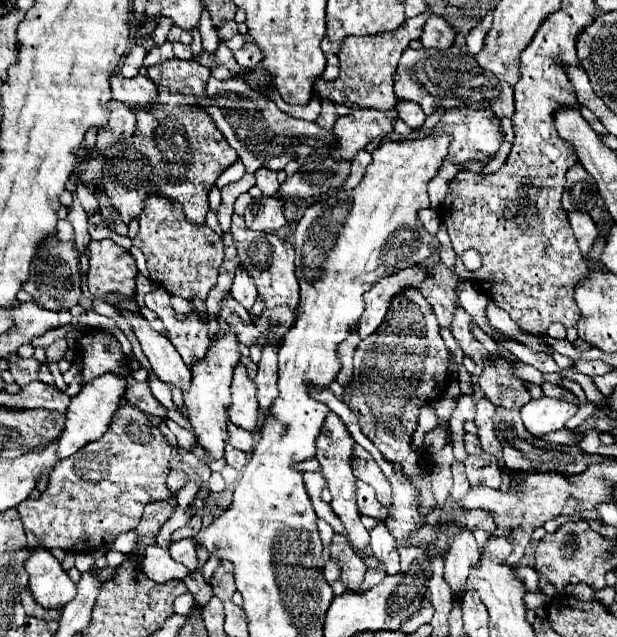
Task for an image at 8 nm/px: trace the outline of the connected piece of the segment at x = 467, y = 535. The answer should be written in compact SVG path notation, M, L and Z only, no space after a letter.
M460 526L452 536L444 562L444 578L450 584L452 592L464 590L466 574L474 562L478 562L478 544L474 540L474 534Z

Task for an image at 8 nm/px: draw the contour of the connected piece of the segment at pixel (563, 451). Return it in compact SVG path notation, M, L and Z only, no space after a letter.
M496 408L494 414L494 430L498 440L502 442L502 454L504 462L510 470L552 470L552 472L562 472L562 474L580 474L586 470L586 460L584 452L578 446L566 446L566 444L554 444L546 442L540 438L534 438L532 434L526 434L526 428L522 426L520 412L518 410L506 410L506 408Z

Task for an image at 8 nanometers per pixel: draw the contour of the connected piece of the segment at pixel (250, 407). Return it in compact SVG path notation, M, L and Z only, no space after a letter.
M236 364L232 378L232 404L226 408L228 418L246 430L254 430L258 424L258 402L254 382L248 378L244 364Z

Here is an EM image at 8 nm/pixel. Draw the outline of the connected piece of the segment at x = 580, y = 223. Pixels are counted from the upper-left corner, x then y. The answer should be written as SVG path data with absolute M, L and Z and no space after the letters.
M584 212L568 214L568 220L570 220L570 226L572 226L574 236L578 240L578 246L584 250L584 258L588 258L592 242L594 242L594 238L598 234L594 220L590 218L590 214L584 214Z

